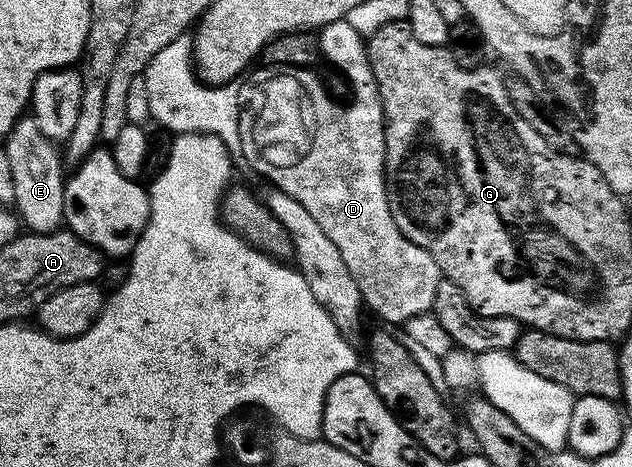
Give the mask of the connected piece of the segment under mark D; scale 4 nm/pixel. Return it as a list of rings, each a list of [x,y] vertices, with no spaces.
[[[346,18],[336,19],[325,27],[320,28],[319,51],[324,59],[326,57],[333,66],[340,70],[338,71],[340,78],[344,79],[347,84],[347,100],[349,99],[349,104],[344,107],[341,101],[338,101],[330,94],[326,84],[324,87],[317,80],[316,70],[308,67],[261,65],[261,68],[249,80],[244,81],[241,88],[241,124],[239,125],[239,133],[241,134],[243,153],[246,154],[249,166],[254,172],[257,170],[263,178],[270,179],[273,182],[270,184],[276,190],[287,193],[287,197],[295,197],[295,201],[299,201],[299,205],[303,205],[303,209],[307,209],[307,213],[311,213],[311,217],[315,217],[315,222],[323,228],[323,233],[327,233],[328,239],[335,244],[335,249],[339,249],[339,254],[343,256],[343,262],[347,264],[347,269],[351,269],[351,277],[355,277],[355,285],[359,285],[364,306],[368,310],[370,307],[379,318],[386,319],[389,323],[404,325],[409,319],[417,315],[432,312],[433,302],[435,301],[435,289],[439,289],[439,285],[443,282],[443,276],[439,265],[435,265],[431,253],[427,253],[422,247],[412,243],[399,229],[399,225],[395,225],[395,217],[391,213],[391,205],[387,197],[387,189],[385,188],[385,114],[383,113],[383,105],[381,104],[379,89],[375,81],[375,73],[371,69],[366,36],[356,32],[354,26],[349,25]]]

